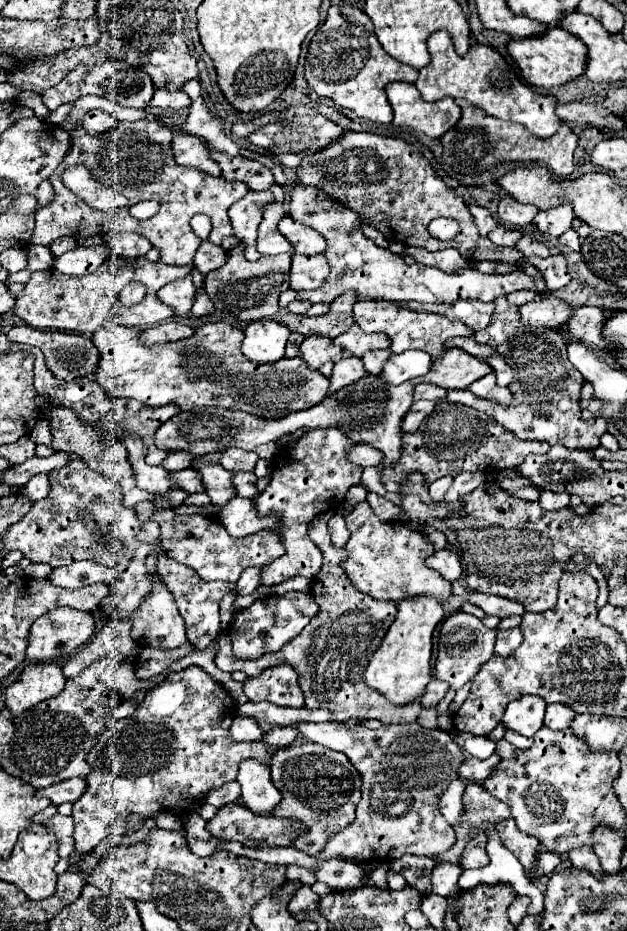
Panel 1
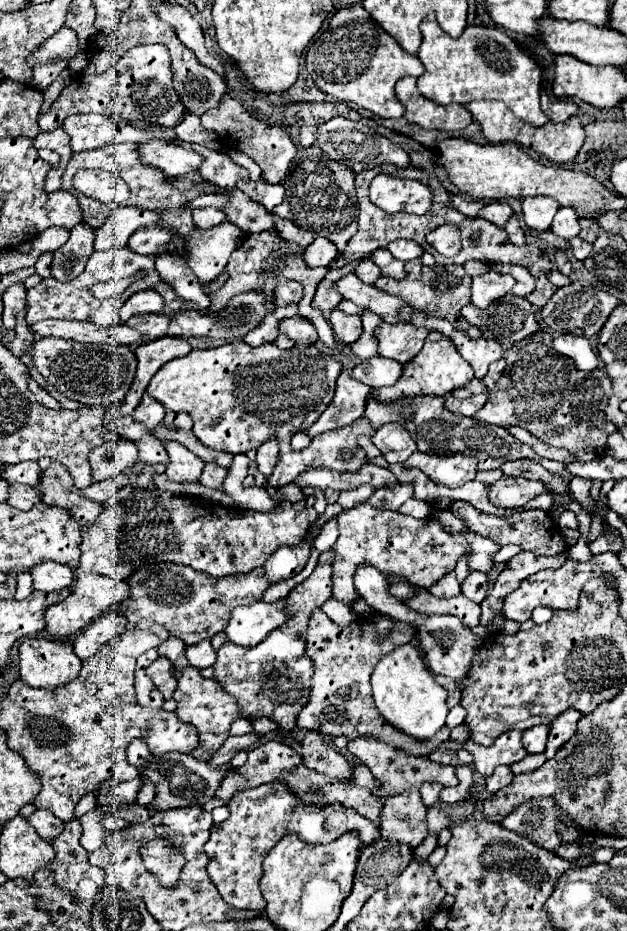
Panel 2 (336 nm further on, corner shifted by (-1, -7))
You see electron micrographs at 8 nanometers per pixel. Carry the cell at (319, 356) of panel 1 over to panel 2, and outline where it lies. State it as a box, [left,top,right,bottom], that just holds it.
[330,310,362,344]

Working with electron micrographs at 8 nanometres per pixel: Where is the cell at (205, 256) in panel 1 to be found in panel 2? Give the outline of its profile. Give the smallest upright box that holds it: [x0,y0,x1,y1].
[184,222,244,284]

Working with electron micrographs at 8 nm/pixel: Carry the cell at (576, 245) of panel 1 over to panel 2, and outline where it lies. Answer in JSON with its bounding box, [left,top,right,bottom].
[570,236,592,260]

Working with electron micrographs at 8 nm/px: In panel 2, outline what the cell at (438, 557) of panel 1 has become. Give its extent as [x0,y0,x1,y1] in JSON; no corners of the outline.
[462,572,488,602]

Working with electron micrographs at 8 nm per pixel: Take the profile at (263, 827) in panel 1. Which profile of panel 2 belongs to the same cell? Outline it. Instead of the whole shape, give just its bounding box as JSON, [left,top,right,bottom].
[204,784,380,910]

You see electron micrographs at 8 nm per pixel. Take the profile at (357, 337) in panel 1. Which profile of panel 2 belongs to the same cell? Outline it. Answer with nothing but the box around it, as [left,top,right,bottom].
[374,322,428,364]

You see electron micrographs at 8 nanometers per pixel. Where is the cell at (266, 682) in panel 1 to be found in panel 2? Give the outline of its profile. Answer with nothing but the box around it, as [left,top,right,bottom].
[214,548,332,732]

